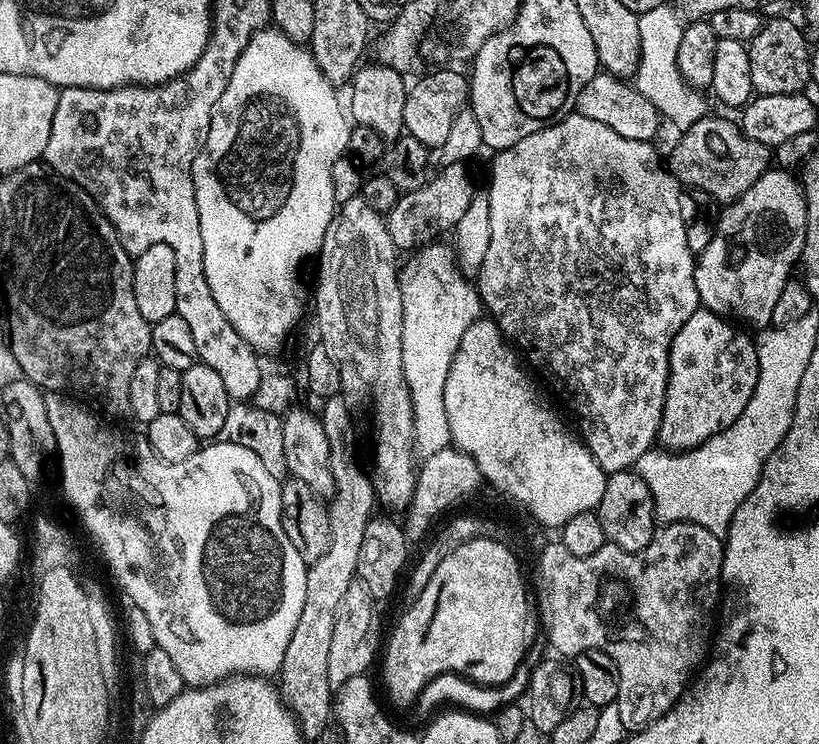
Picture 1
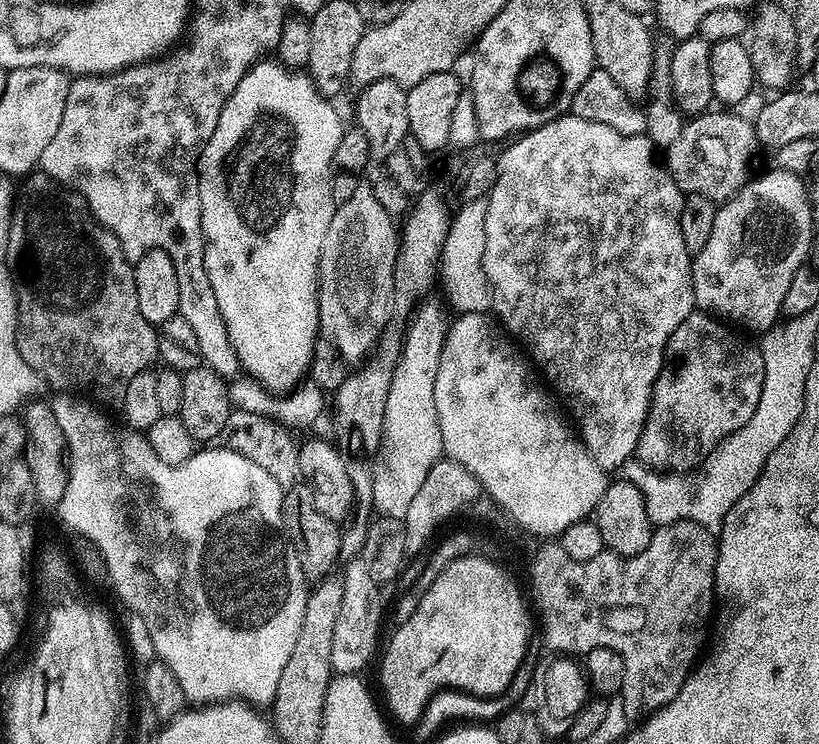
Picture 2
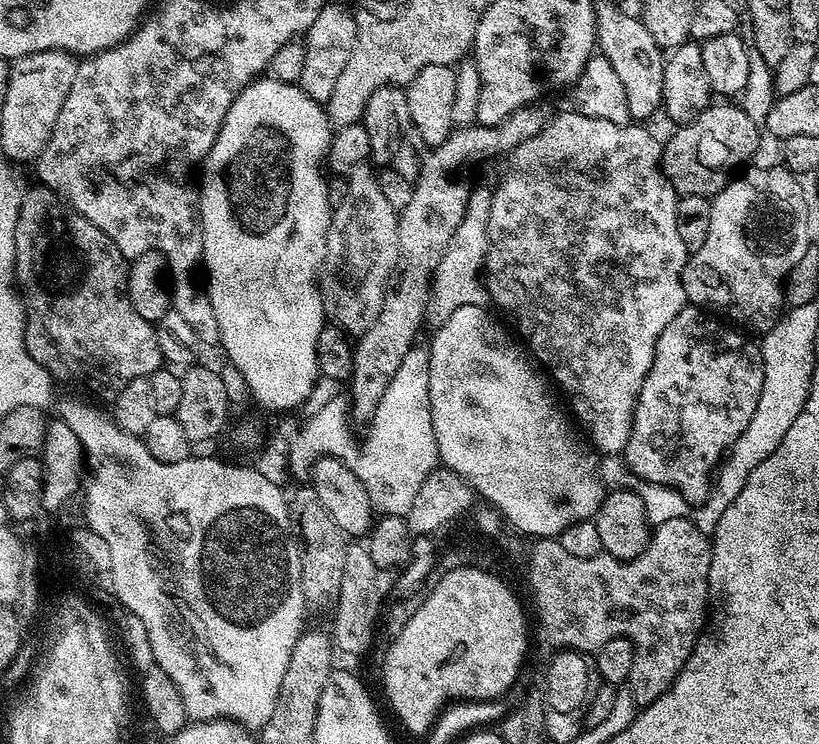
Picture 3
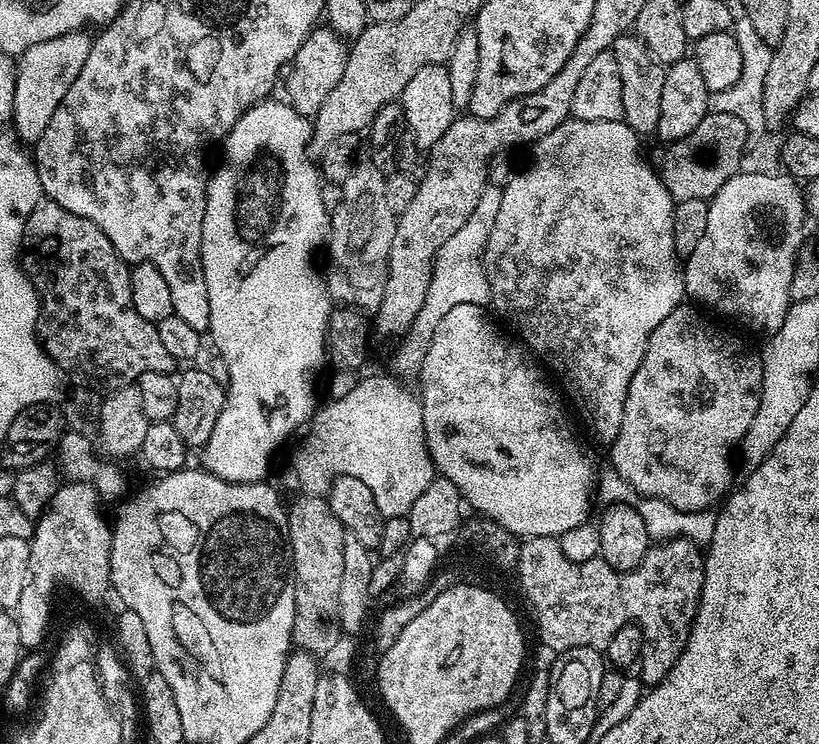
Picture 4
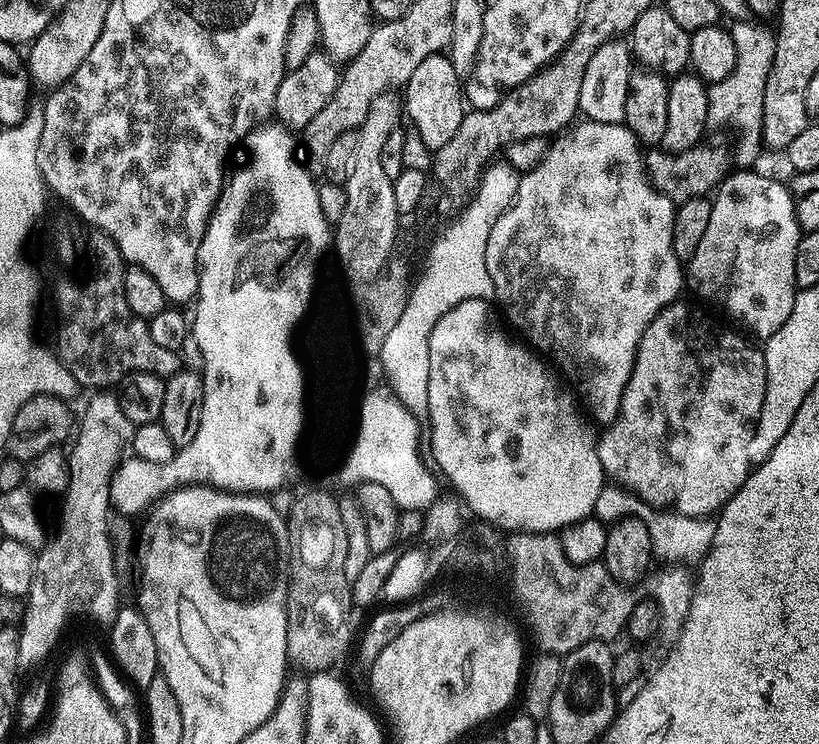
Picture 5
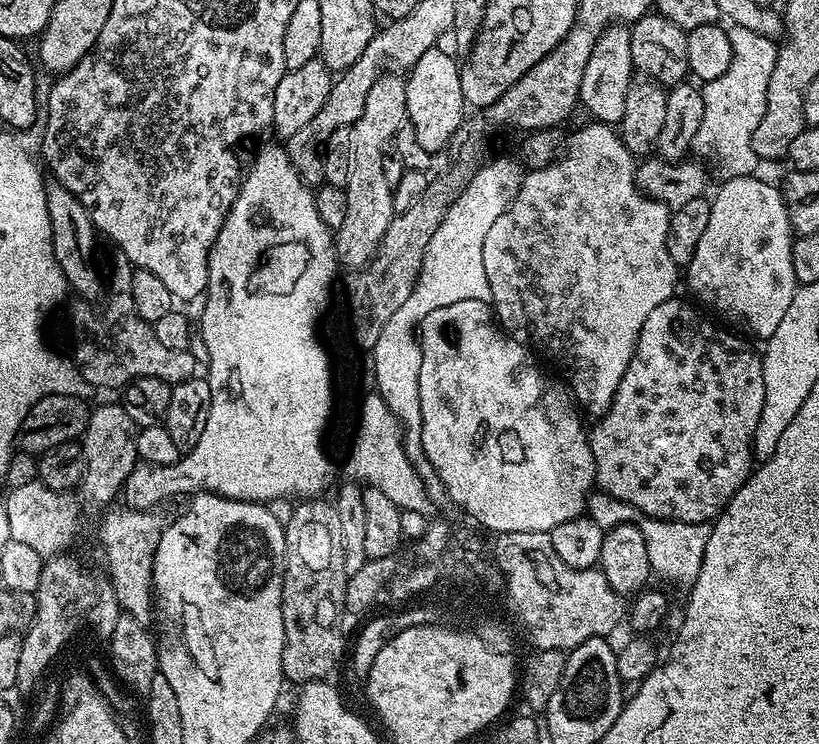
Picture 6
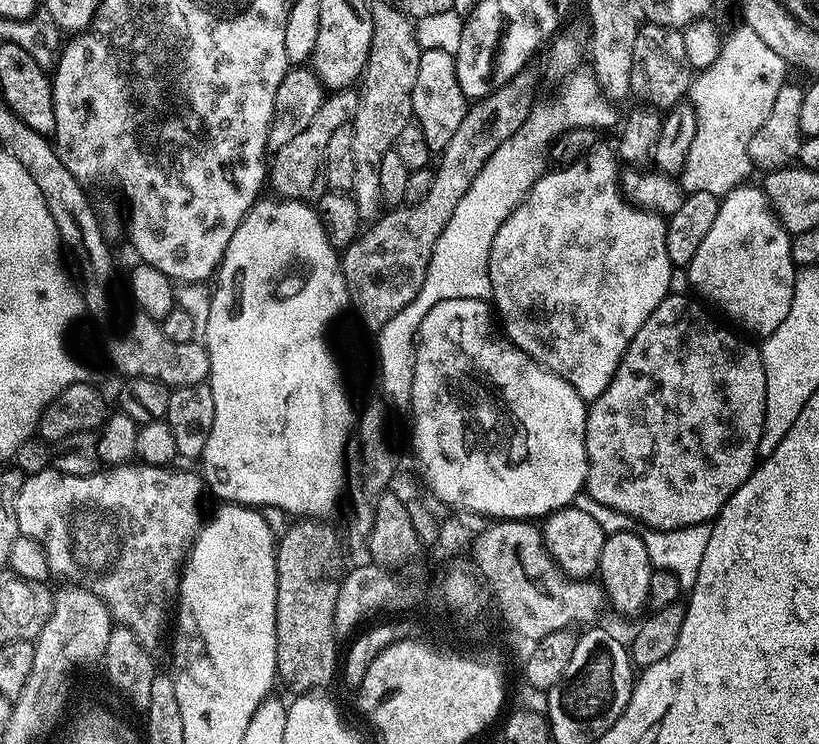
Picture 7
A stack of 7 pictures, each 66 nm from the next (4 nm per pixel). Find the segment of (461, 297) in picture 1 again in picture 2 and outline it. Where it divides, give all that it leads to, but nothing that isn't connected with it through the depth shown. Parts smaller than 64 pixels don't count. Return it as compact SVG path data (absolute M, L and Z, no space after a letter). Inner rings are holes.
M425 299L423 303L419 305L411 313L410 319L407 321L408 332L403 333L404 347L400 350L400 361L396 363L396 369L392 375L392 381L390 382L390 394L386 398L386 416L384 418L384 433L380 437L380 443L378 445L378 451L380 451L380 457L376 460L376 468L371 469L372 473L372 507L375 509L380 516L389 516L395 520L403 520L406 510L409 509L410 502L413 501L414 494L421 489L422 482L426 479L426 474L429 474L430 468L434 466L435 463L439 462L442 458L442 453L444 447L442 446L442 438L440 434L440 427L438 426L438 410L434 410L434 378L436 377L436 371L438 370L438 362L440 361L440 355L442 354L442 346L444 345L444 339L448 333L448 325L450 323L450 315L439 304L436 300Z

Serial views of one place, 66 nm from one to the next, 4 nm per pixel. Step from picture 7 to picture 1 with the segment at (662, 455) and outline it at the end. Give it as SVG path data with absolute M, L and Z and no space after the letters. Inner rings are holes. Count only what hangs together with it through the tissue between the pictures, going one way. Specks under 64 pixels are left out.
M703 306L682 322L682 330L674 334L668 355L666 398L656 431L661 449L690 452L740 417L758 378L756 341L747 334Z

